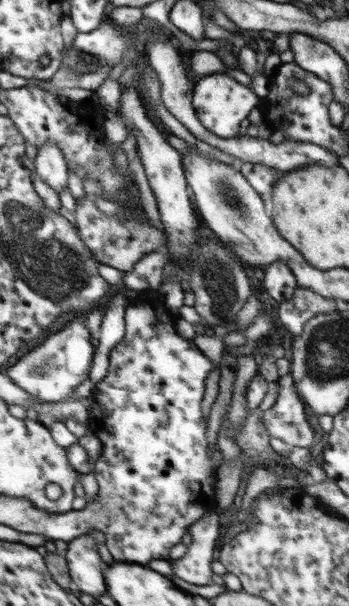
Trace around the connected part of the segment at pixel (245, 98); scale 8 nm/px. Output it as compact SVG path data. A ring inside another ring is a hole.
M227 71L224 73L215 72L200 77L195 80L193 86L192 104L196 111L199 121L222 139L235 138L239 125L243 119L249 117L249 113L255 109L255 105L259 103L259 97L249 91L245 85L237 83L231 79L231 74Z

